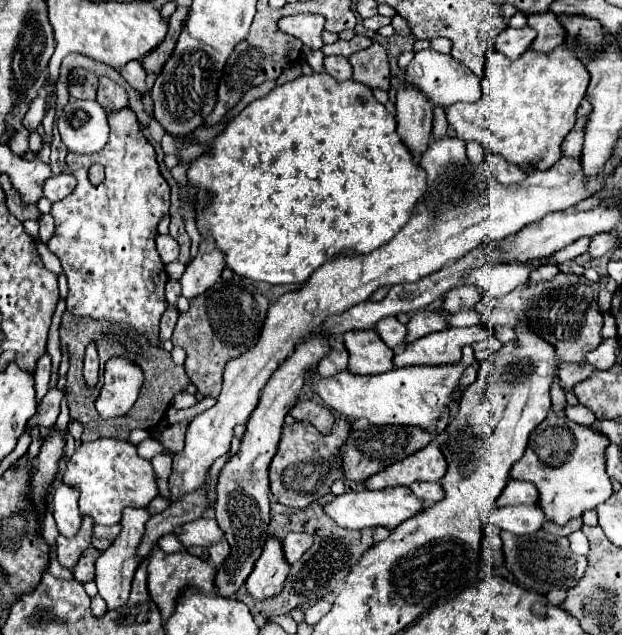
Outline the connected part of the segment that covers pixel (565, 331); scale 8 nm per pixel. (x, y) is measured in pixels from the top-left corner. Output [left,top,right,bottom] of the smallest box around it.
[476,273,604,363]

